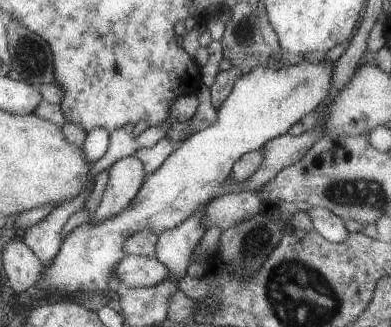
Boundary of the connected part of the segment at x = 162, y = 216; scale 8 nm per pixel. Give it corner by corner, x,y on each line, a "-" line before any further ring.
324,60
314,63
302,61
302,63
282,67
278,70
266,66
254,66
246,69
246,73
241,76
241,79
233,84
232,90
222,106
215,110
216,120
208,127
193,132
190,137
186,137
186,140
175,147
166,161
162,163
162,166
145,177
140,189
134,195
134,199
130,201
130,205
124,207
122,211
118,211
116,215
108,217
106,221
98,223
98,225
90,225
88,222
82,223
64,237
54,261
46,266
42,281
36,283
34,287
30,287
30,290
24,294
17,295
18,298
22,297
19,305
30,310
34,307
36,299
50,295
56,289
60,289
60,291
92,291
98,294
104,289
108,289
108,278
114,274
114,268
125,256
122,253
122,246
128,237
143,229
148,229
158,236
160,231
177,227
178,223
182,223
186,217
190,217
210,197
216,197
216,187
226,177
229,177
233,164
242,155
245,155
248,151
262,148
264,143
286,134
292,125
321,106
321,102
330,88
330,75
332,75
332,64

